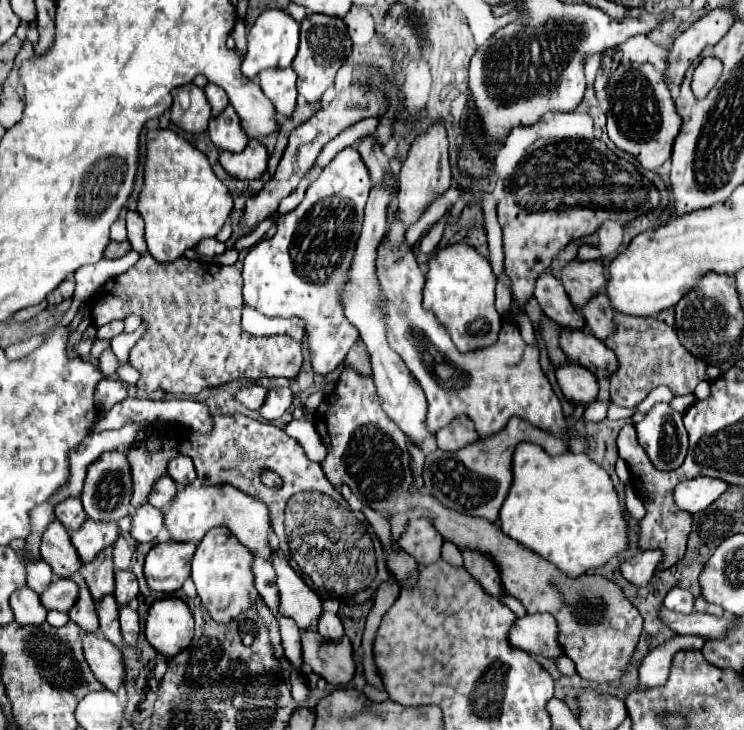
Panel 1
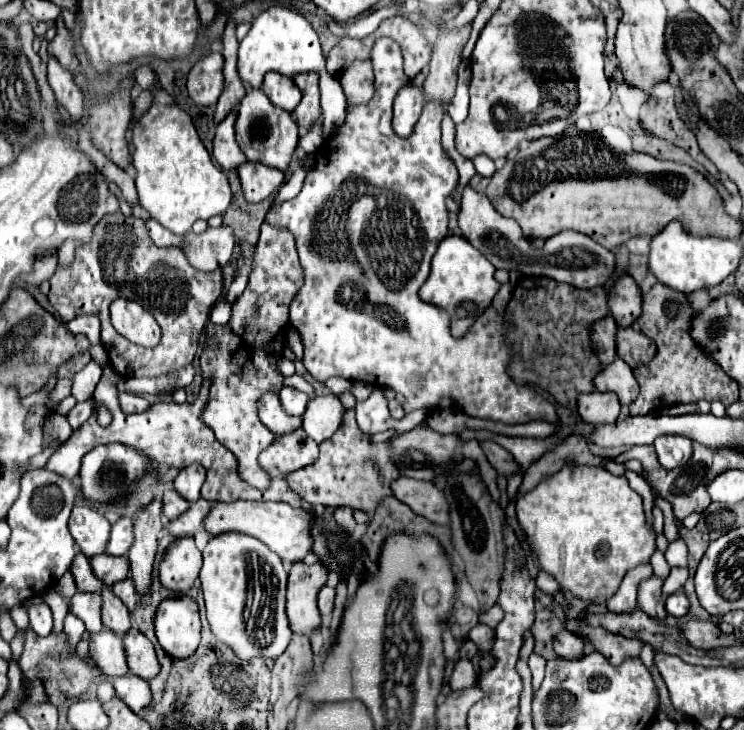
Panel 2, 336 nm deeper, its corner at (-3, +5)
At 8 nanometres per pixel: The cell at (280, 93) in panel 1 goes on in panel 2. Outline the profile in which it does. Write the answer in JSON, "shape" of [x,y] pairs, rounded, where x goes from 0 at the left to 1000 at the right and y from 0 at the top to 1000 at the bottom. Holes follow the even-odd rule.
{"shape":[[[368,99],[358,101],[352,123],[358,126],[358,132],[363,134],[368,145],[387,151],[387,153],[392,153],[403,140],[401,118],[395,115],[390,104],[382,104],[382,101],[368,101]]]}

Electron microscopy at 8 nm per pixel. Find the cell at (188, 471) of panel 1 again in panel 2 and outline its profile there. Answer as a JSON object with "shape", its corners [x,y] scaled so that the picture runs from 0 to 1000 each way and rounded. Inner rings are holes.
{"shape":[[[266,636],[245,641],[242,649],[234,655],[234,671],[258,690],[269,682],[269,668],[274,663],[274,652],[277,652],[277,644],[272,644],[272,638],[266,638]]]}

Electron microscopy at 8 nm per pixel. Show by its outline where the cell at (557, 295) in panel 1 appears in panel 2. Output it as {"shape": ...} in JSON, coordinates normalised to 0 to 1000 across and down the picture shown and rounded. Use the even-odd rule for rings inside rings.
{"shape":[[[815,433],[796,447],[796,468],[806,496],[815,501],[828,490],[828,452],[831,444],[823,433]]]}

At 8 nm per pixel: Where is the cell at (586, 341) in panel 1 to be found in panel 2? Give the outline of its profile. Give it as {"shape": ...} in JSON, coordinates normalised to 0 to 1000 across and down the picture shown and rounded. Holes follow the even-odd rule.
{"shape":[[[828,490],[820,501],[815,501],[798,521],[804,537],[825,537],[833,553],[844,556],[858,542],[858,523],[849,512],[849,504],[841,501],[833,490]]]}

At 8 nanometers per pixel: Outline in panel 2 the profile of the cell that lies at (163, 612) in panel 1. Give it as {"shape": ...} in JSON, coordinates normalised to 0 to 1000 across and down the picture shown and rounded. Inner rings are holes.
{"shape":[[[255,816],[223,819],[210,836],[210,874],[231,901],[253,901],[269,882],[266,827]]]}

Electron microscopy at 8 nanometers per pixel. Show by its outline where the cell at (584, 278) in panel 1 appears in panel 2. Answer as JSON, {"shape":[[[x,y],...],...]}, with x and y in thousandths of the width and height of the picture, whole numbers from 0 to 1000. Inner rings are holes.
{"shape":[[[839,378],[825,389],[817,405],[817,422],[831,447],[844,449],[855,441],[855,436],[863,430],[863,400],[849,378]]]}

